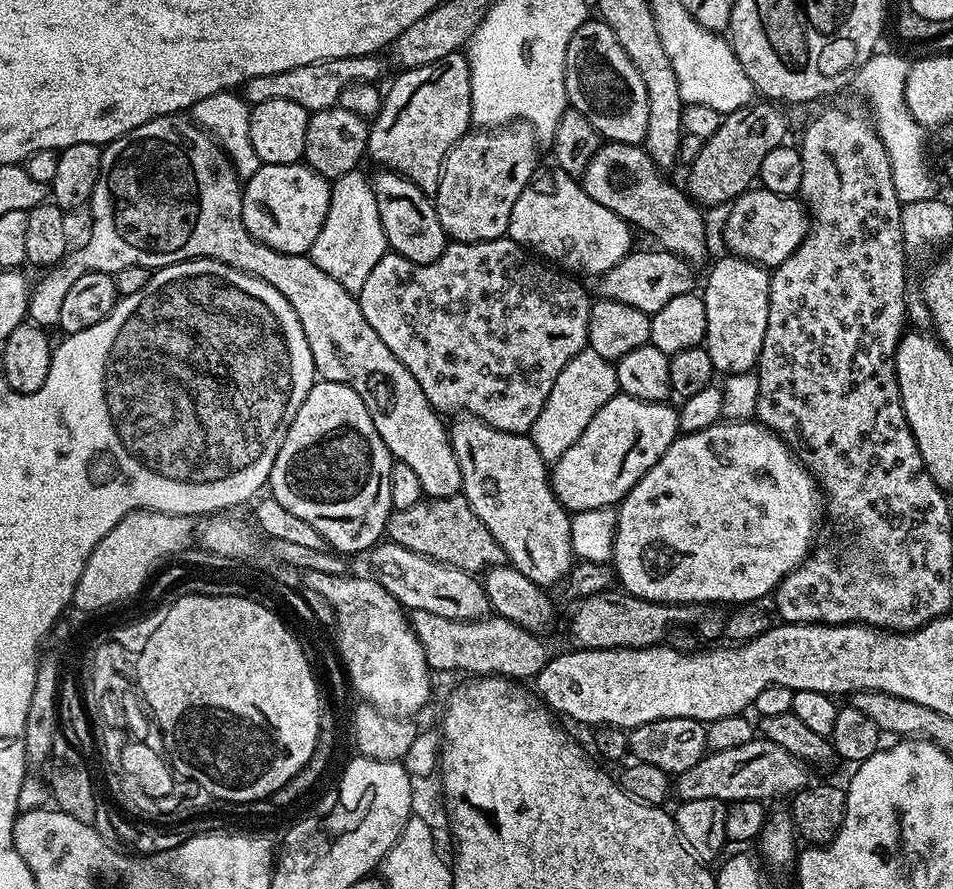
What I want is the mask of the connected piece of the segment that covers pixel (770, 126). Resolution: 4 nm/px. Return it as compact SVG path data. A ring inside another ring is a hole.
M753 102L746 108L727 113L724 120L712 132L709 140L701 143L688 172L686 192L697 205L727 205L741 193L753 187L760 175L762 158L785 141L784 120L781 114L766 104Z

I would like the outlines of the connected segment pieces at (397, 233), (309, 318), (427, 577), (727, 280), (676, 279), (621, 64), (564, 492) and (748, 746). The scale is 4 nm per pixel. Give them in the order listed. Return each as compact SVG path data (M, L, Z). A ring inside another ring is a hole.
M387 170L380 175L375 177L374 187L378 214L382 218L389 249L415 264L433 264L446 247L446 233L436 213L435 203L404 176L397 176Z
M162 116L148 120L133 132L126 133L116 140L103 145L100 154L100 177L92 191L90 209L92 208L92 237L84 248L85 269L93 272L115 274L126 266L142 266L143 268L165 268L183 260L217 260L244 272L247 276L258 278L274 288L286 300L296 315L300 330L309 346L312 362L316 367L319 379L338 382L350 386L358 398L366 406L370 418L374 422L374 430L382 438L382 442L396 460L406 462L410 470L418 476L418 482L424 496L439 498L455 496L461 491L462 481L460 467L452 449L449 429L444 428L441 413L437 412L428 399L422 394L414 374L398 362L398 358L374 334L374 326L366 322L366 314L362 314L359 299L347 292L341 284L334 282L326 270L322 270L307 255L295 256L279 252L253 239L244 229L240 221L241 181L230 167L229 161L217 150L213 141L193 123L175 124L172 116ZM152 140L168 140L172 149L168 156L172 160L180 160L168 176L160 168L155 168L147 160L147 148Z
M380 542L367 553L370 576L377 580L405 609L430 610L451 620L482 620L490 607L485 585L475 575L460 568L437 564L427 556L414 554L391 542Z
M739 258L720 260L708 272L702 295L706 306L706 334L702 347L710 354L710 362L717 373L725 372L725 377L751 373L760 361L762 338L764 337L764 313L769 273L755 262L745 262Z
M632 250L599 277L600 293L605 300L617 300L649 314L657 312L678 294L693 291L692 271L689 265L670 252L637 252Z
M589 18L573 31L566 46L564 59L564 85L571 107L579 112L596 127L597 132L605 141L618 144L639 145L644 139L646 122L648 121L648 99L642 78L630 58L626 58L626 50L618 46L618 38L614 38L614 30L606 26L599 18Z
M617 394L590 418L590 422L580 437L557 456L550 468L550 483L556 501L572 514L599 512L607 509L607 504L619 505L630 489L652 469L666 454L678 435L678 412L675 407L667 408L664 402L635 400L632 396Z
M754 738L742 746L727 748L721 752L709 751L690 770L679 773L674 780L674 792L680 800L710 798L714 801L759 800L775 792L792 794L805 783L804 772L788 752L763 738Z

